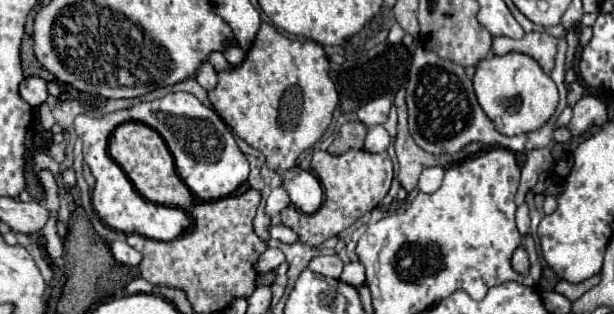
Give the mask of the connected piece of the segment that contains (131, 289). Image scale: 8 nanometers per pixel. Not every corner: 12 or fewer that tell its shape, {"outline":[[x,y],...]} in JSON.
{"outline":[[142,277],[134,279],[128,293],[152,293],[154,287]]}

